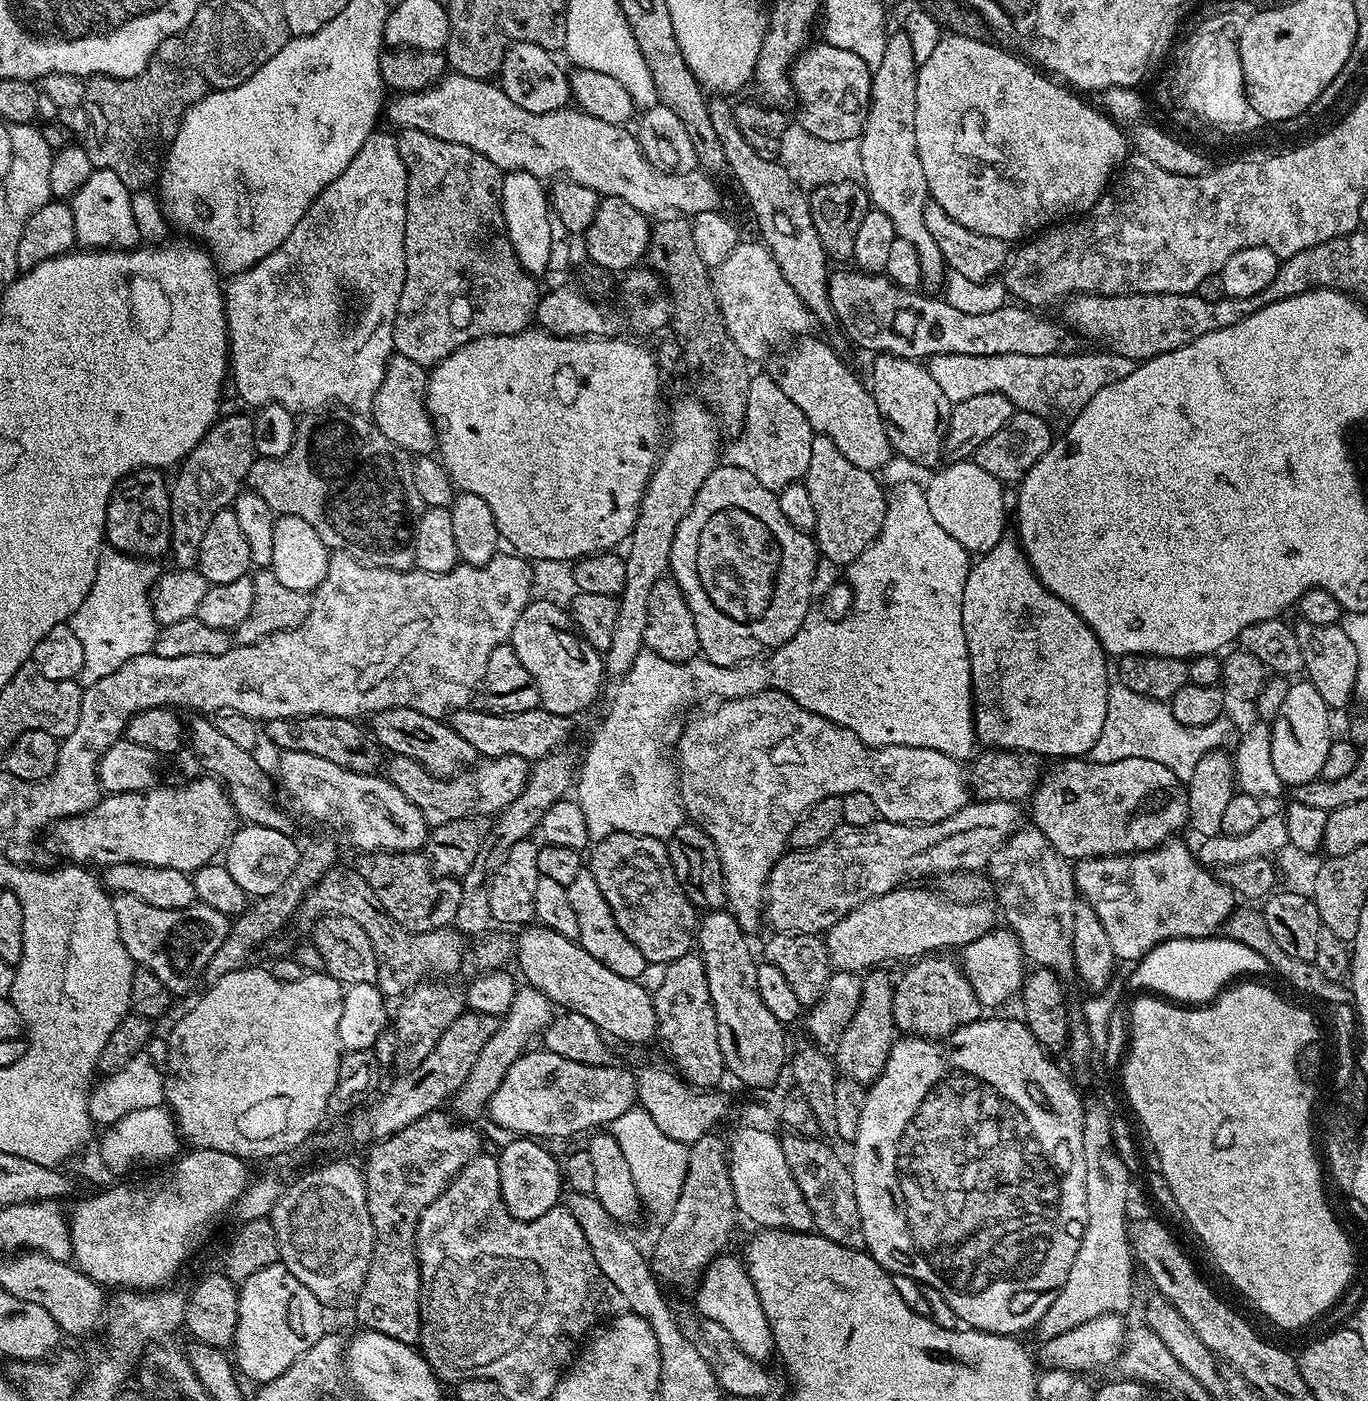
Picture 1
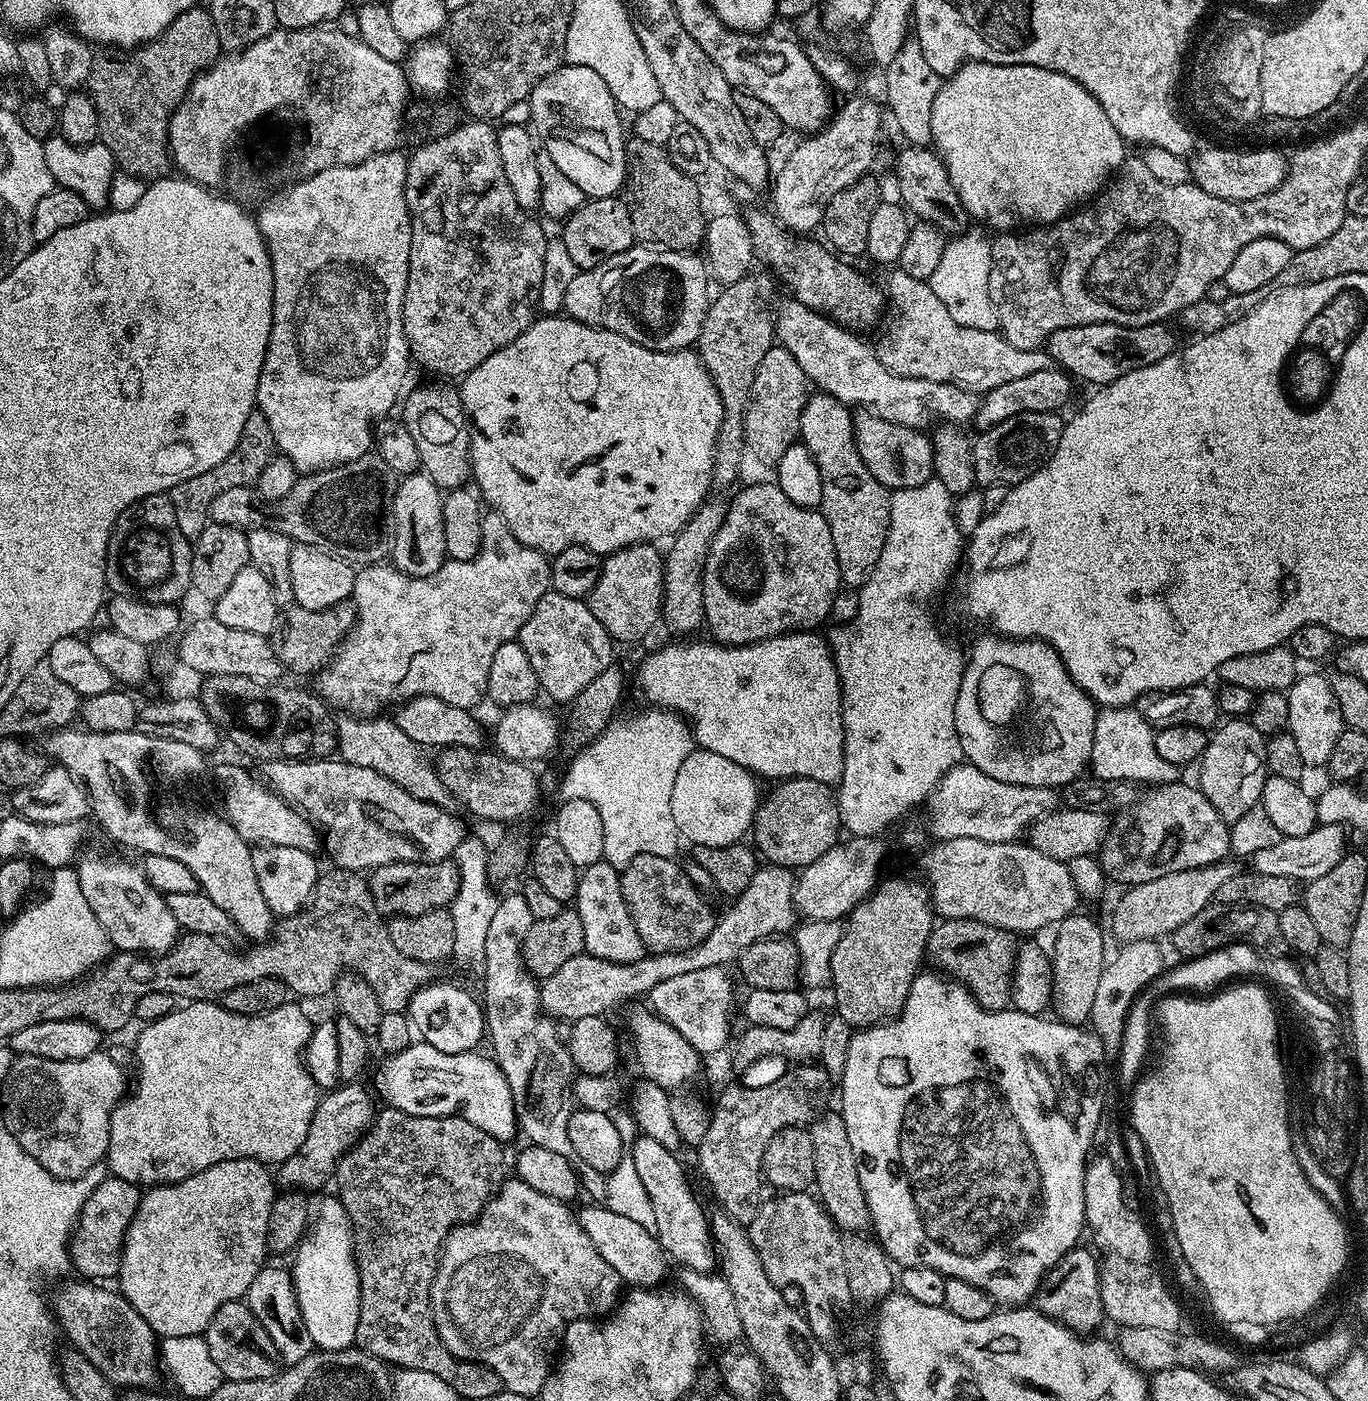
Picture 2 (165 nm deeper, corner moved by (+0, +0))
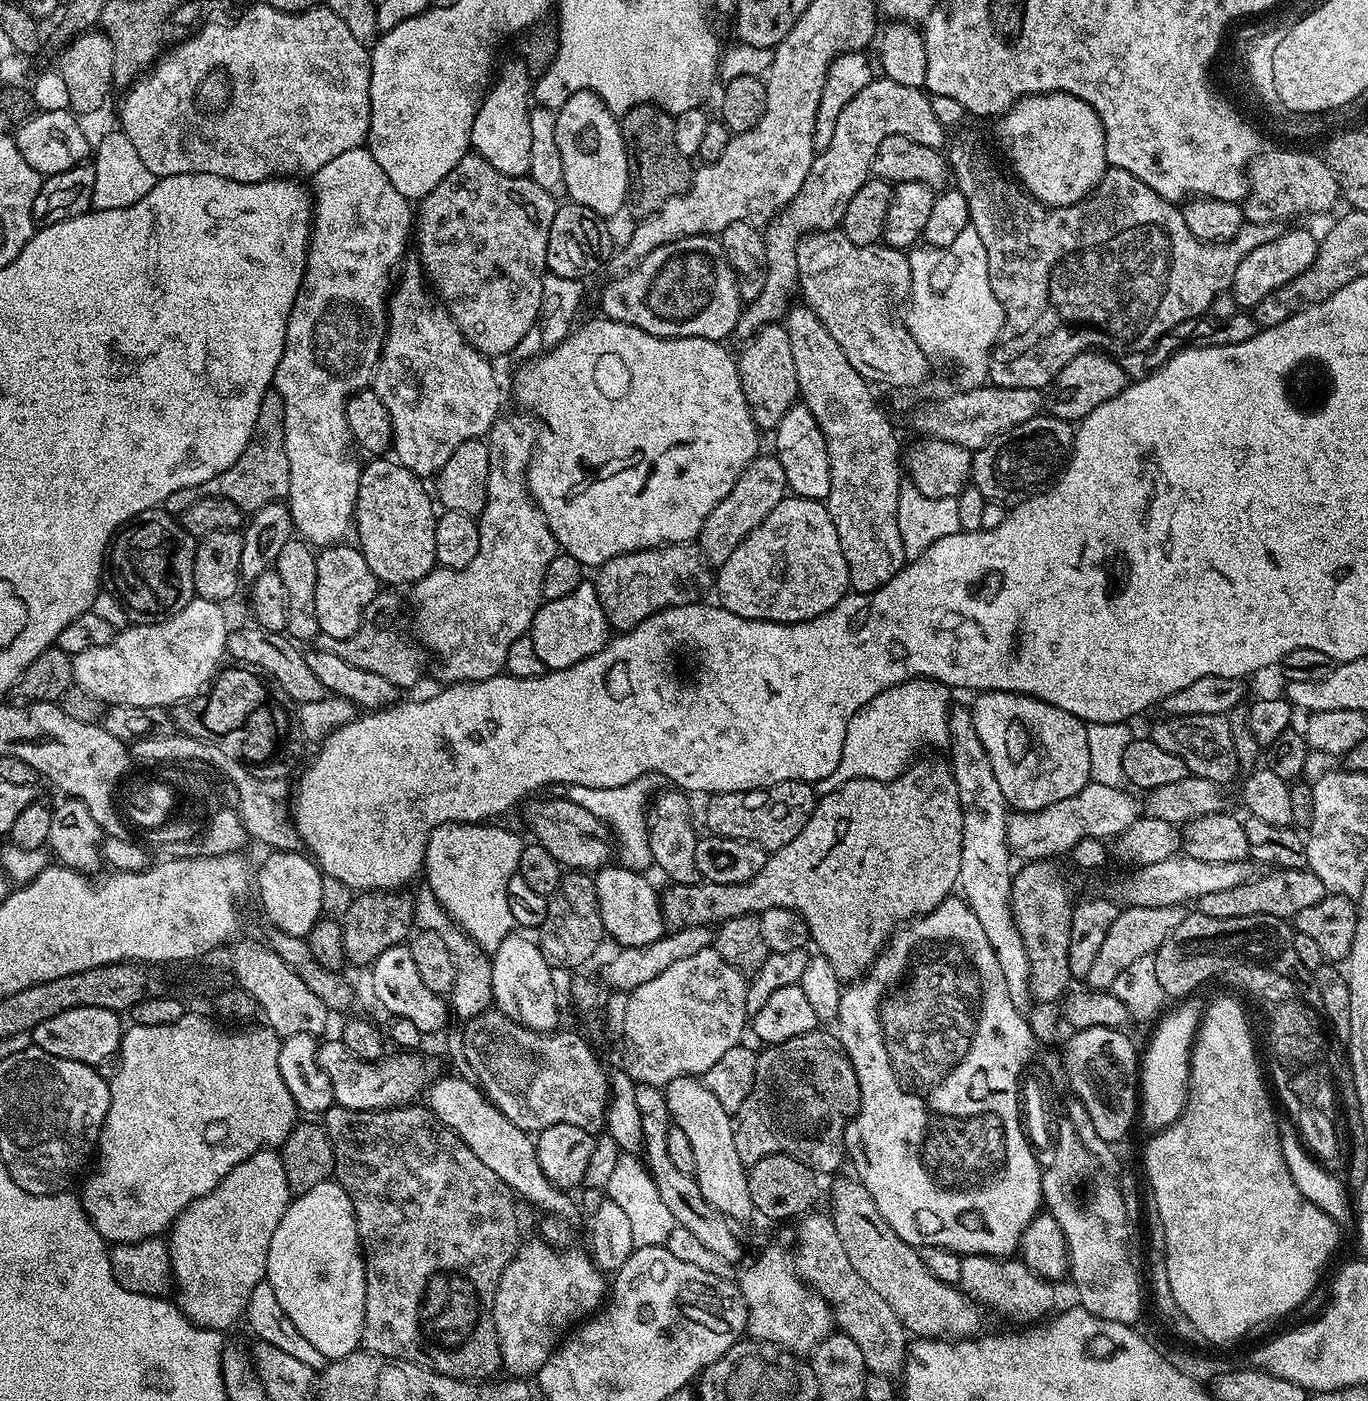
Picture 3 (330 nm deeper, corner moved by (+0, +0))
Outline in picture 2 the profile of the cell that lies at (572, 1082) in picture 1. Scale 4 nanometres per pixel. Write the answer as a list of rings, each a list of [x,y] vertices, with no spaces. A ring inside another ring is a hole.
[[[414,1042],[406,1050],[388,1056],[384,1068],[376,1072],[377,1097],[384,1096],[383,1103],[389,1108],[397,1108],[406,1114],[415,1116],[460,1116],[466,1122],[478,1126],[478,1130],[486,1130],[495,1140],[508,1142],[512,1135],[517,1135],[518,1125],[514,1098],[510,1082],[504,1077],[502,1070],[491,1055],[479,1056],[473,1050],[464,1053],[446,1054],[436,1050],[425,1042]]]

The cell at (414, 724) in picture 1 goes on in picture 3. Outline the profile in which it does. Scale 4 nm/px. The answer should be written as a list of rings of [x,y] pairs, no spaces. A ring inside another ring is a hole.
[[[532,798],[527,801],[523,805],[524,808],[524,820],[526,823],[529,824],[530,827],[532,827],[532,832],[534,835],[535,843],[538,843],[542,845],[546,850],[550,850],[550,854],[554,854],[554,858],[562,865],[565,869],[568,870],[599,870],[605,865],[609,863],[608,860],[611,858],[613,859],[614,856],[614,837],[611,832],[611,830],[608,829],[608,826],[606,824],[603,824],[598,818],[594,818],[594,814],[590,814],[590,810],[586,810],[586,806],[578,806],[575,804],[572,800],[569,800],[567,798],[561,798],[561,800],[536,800],[540,798]]]

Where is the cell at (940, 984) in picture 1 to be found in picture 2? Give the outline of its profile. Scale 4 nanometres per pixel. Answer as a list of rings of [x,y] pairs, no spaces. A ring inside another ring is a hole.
[[[958,918],[941,919],[933,927],[926,956],[937,964],[937,969],[945,968],[949,977],[963,984],[985,1010],[1002,1012],[1012,1004],[1012,971],[1016,969],[1017,951],[1018,940],[1013,933],[986,926],[986,922]]]

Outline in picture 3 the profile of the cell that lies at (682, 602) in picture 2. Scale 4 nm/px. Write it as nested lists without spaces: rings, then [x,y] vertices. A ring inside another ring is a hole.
[[[758,454],[753,458],[750,466],[742,470],[738,482],[734,482],[734,490],[730,490],[730,494],[726,494],[726,498],[722,498],[714,510],[710,510],[710,518],[706,518],[698,537],[700,552],[709,565],[724,564],[726,558],[730,558],[730,554],[734,554],[738,548],[738,542],[742,542],[746,534],[758,527],[762,518],[766,518],[766,514],[770,514],[770,510],[774,510],[774,506],[789,495],[782,462],[774,454],[764,455]]]

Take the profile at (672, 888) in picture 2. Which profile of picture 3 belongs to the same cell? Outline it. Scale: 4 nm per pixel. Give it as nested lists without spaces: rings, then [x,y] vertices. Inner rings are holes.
[[[921,755],[919,758],[913,760],[912,763],[904,769],[904,773],[902,773],[901,776],[899,776],[898,778],[894,778],[893,780],[851,780],[850,782],[846,782],[842,786],[838,786],[838,790],[823,793],[823,795],[821,795],[816,801],[816,809],[814,809],[814,811],[812,811],[812,813],[810,814],[810,822],[806,822],[806,826],[802,826],[802,830],[798,830],[798,838],[794,838],[794,842],[786,842],[786,846],[782,846],[778,849],[777,852],[771,853],[771,855],[769,855],[767,859],[765,859],[762,870],[758,870],[758,874],[754,877],[753,880],[747,880],[746,882],[742,882],[741,884],[710,884],[707,882],[669,883],[667,885],[669,888],[666,890],[663,889],[663,891],[660,892],[660,909],[662,910],[662,914],[664,915],[665,925],[667,925],[667,927],[672,930],[678,928],[689,928],[690,926],[702,926],[703,924],[707,924],[709,926],[719,926],[723,924],[725,920],[729,920],[730,918],[756,916],[757,914],[765,912],[766,910],[770,910],[771,908],[786,908],[791,912],[797,912],[797,914],[802,917],[802,919],[806,922],[809,937],[811,937],[813,941],[816,939],[815,951],[819,953],[819,955],[824,956],[826,958],[826,962],[830,962],[830,966],[834,966],[834,974],[838,974],[838,978],[842,982],[855,982],[859,980],[860,977],[865,975],[868,969],[871,968],[873,962],[876,961],[877,956],[879,956],[880,953],[884,951],[892,933],[895,932],[897,928],[901,927],[901,925],[903,925],[905,922],[917,916],[925,916],[927,912],[934,911],[934,909],[936,909],[936,907],[938,907],[941,902],[943,902],[943,900],[949,899],[949,897],[951,897],[953,893],[957,891],[958,885],[960,883],[960,867],[962,866],[962,806],[958,802],[958,786],[954,782],[952,765],[947,759],[945,759],[945,757],[943,760],[943,758],[940,756],[943,755]]]

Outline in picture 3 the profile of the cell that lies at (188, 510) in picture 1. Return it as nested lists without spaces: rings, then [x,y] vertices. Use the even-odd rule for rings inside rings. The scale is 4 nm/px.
[[[270,390],[262,398],[258,410],[258,422],[252,431],[246,450],[222,474],[210,478],[205,484],[190,486],[182,490],[174,490],[170,498],[162,505],[164,511],[179,514],[190,510],[194,502],[207,496],[227,496],[235,500],[236,505],[245,513],[257,512],[262,506],[283,501],[290,486],[290,462],[286,458],[286,430],[284,429],[284,407],[282,398],[275,390]]]

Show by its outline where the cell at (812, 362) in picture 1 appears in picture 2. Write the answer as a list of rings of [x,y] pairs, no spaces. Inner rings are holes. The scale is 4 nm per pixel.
[[[867,410],[855,413],[854,430],[858,452],[862,454],[862,462],[866,462],[870,474],[878,478],[883,488],[889,490],[913,488],[933,479],[936,471],[934,450],[931,439],[923,431],[903,428],[894,422],[886,422]]]

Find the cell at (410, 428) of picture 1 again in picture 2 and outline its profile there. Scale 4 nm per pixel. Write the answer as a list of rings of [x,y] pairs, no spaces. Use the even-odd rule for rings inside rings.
[[[428,384],[407,393],[402,419],[414,434],[418,446],[420,468],[441,490],[463,488],[472,475],[472,432],[470,421],[464,415],[459,391],[455,387],[443,388],[440,384]]]

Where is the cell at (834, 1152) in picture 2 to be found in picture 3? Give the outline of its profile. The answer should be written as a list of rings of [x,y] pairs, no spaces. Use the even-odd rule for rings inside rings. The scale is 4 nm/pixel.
[[[859,1179],[836,1180],[832,1184],[832,1209],[830,1215],[838,1230],[838,1238],[842,1238],[842,1247],[846,1250],[846,1258],[850,1258],[850,1266],[858,1270],[858,1275],[866,1281],[890,1305],[890,1310],[898,1314],[905,1329],[916,1338],[972,1338],[981,1331],[980,1315],[982,1309],[976,1301],[961,1292],[955,1284],[938,1282],[926,1266],[922,1266],[919,1251],[913,1245],[902,1242],[894,1230],[890,1230],[890,1222],[878,1214],[878,1206],[874,1206],[874,1198],[870,1198],[870,1190],[861,1184]]]

